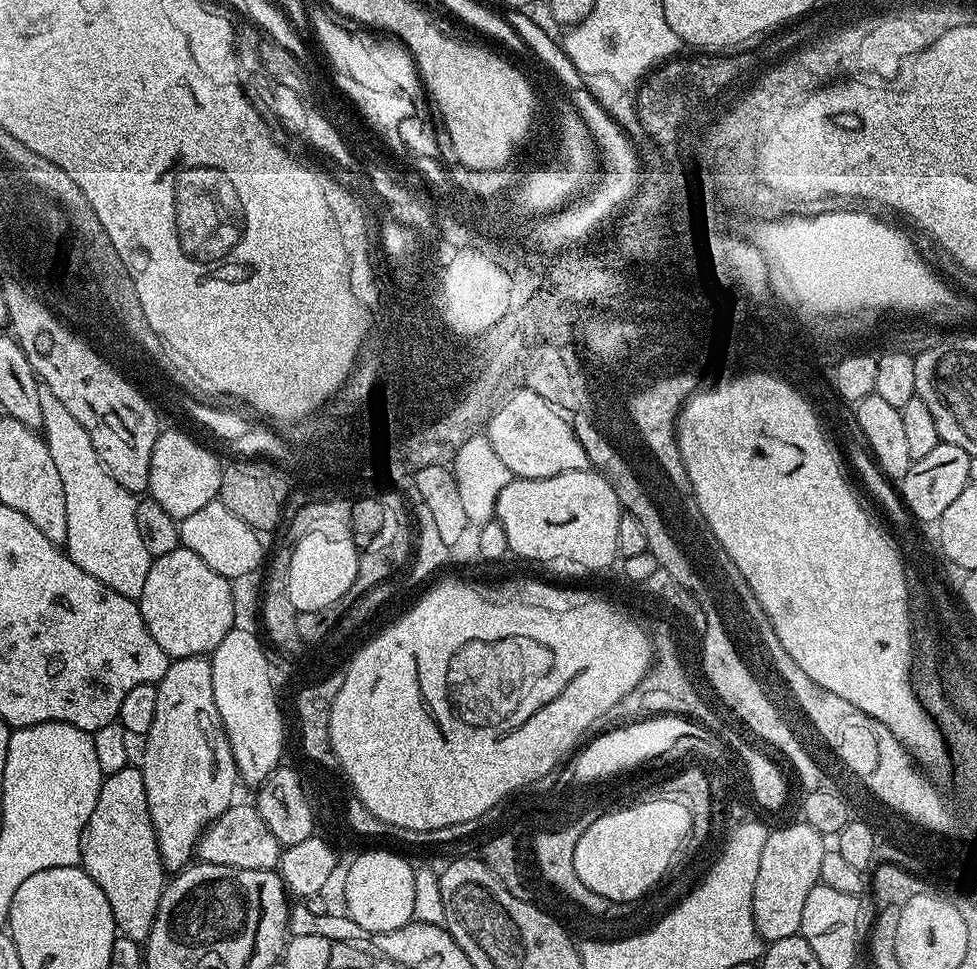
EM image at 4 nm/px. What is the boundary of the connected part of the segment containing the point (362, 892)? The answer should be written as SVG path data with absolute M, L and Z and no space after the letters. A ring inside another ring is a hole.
M396 852L359 853L346 879L346 915L358 922L366 934L398 930L413 923L415 873L416 868Z

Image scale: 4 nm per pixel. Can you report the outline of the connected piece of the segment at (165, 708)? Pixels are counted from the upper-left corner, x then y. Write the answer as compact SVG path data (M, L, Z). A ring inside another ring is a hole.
M181 656L168 665L166 674L156 685L158 706L154 706L154 726L143 737L146 800L156 831L156 841L165 869L188 867L209 824L219 818L234 803L232 795L238 785L238 773L218 706L214 706L214 678L211 659L202 656Z

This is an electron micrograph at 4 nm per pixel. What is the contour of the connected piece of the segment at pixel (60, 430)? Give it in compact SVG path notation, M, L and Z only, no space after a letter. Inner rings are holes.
M43 382L38 386L38 402L42 406L42 422L44 423L42 435L48 449L50 458L54 458L54 466L58 466L58 475L62 478L62 490L66 490L66 526L68 527L68 539L66 551L68 557L86 574L98 578L110 590L122 594L126 598L139 601L142 594L142 586L146 586L146 574L150 570L154 557L146 550L142 543L142 537L138 535L138 518L136 517L137 497L127 492L106 470L106 466L98 458L94 450L94 442L90 442L90 434L82 430L82 422L58 402L54 390L50 390Z

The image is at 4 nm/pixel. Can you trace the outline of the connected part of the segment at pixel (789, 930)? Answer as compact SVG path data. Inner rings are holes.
M805 822L788 824L785 828L771 829L768 832L766 846L762 846L758 878L754 882L752 895L754 922L761 940L771 942L799 933L806 897L820 883L822 858L826 851L824 842L825 837Z

